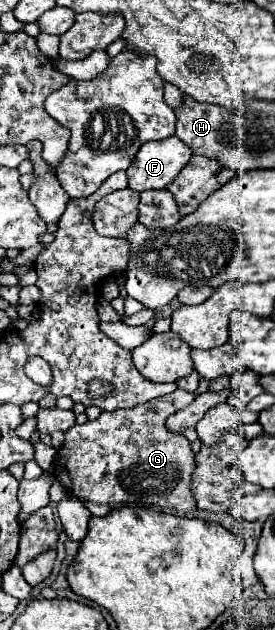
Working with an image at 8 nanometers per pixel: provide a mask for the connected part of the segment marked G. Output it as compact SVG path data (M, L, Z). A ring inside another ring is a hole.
M174 390L136 408L102 412L96 420L76 424L66 432L64 446L58 450L58 468L54 476L76 498L94 504L146 504L190 512L196 498L190 492L192 472L196 468L194 452L186 436L168 432L166 418L188 406L196 394Z

